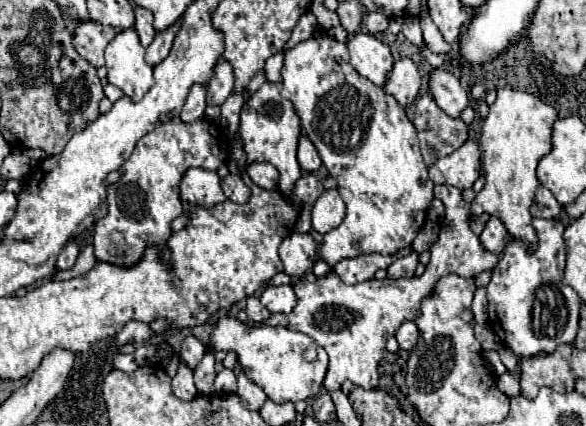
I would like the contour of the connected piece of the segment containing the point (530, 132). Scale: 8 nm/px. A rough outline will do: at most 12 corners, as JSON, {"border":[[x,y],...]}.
{"border":[[499,88],[481,130],[485,188],[473,214],[497,216],[537,248],[537,162],[557,110]]}

